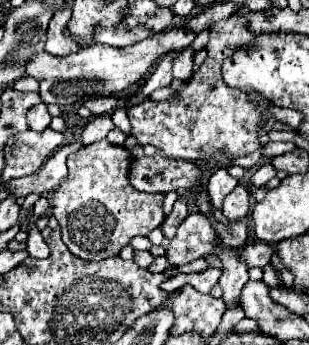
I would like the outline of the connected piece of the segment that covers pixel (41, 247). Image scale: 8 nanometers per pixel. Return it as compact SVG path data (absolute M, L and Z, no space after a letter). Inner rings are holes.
M33 226L29 231L29 237L26 242L26 249L28 251L29 256L45 259L50 255L50 249L48 245L45 243L45 240L41 234L41 232Z

